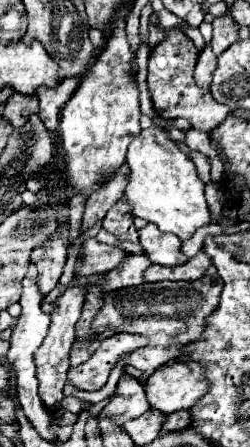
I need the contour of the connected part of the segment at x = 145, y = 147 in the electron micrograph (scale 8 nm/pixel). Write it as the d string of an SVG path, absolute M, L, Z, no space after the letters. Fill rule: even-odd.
M157 124L141 130L129 144L127 152L127 186L123 202L131 206L131 214L153 222L161 232L173 232L179 240L187 240L199 226L211 222L211 212L203 196L203 182L197 178L195 164L169 138L169 132Z

